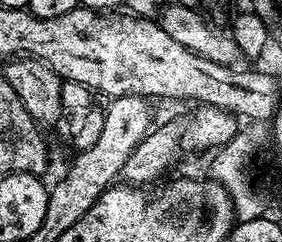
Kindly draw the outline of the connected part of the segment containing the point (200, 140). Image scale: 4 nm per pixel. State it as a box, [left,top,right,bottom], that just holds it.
[119,104,238,187]

